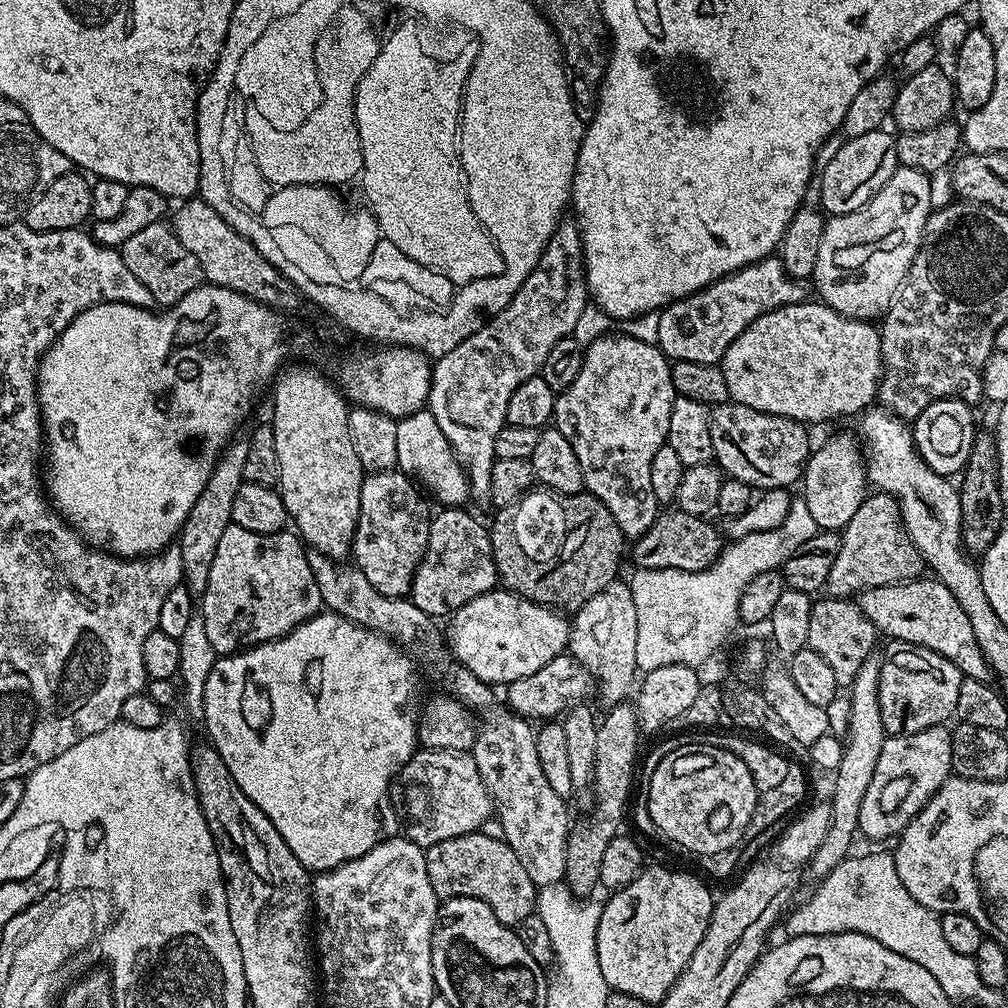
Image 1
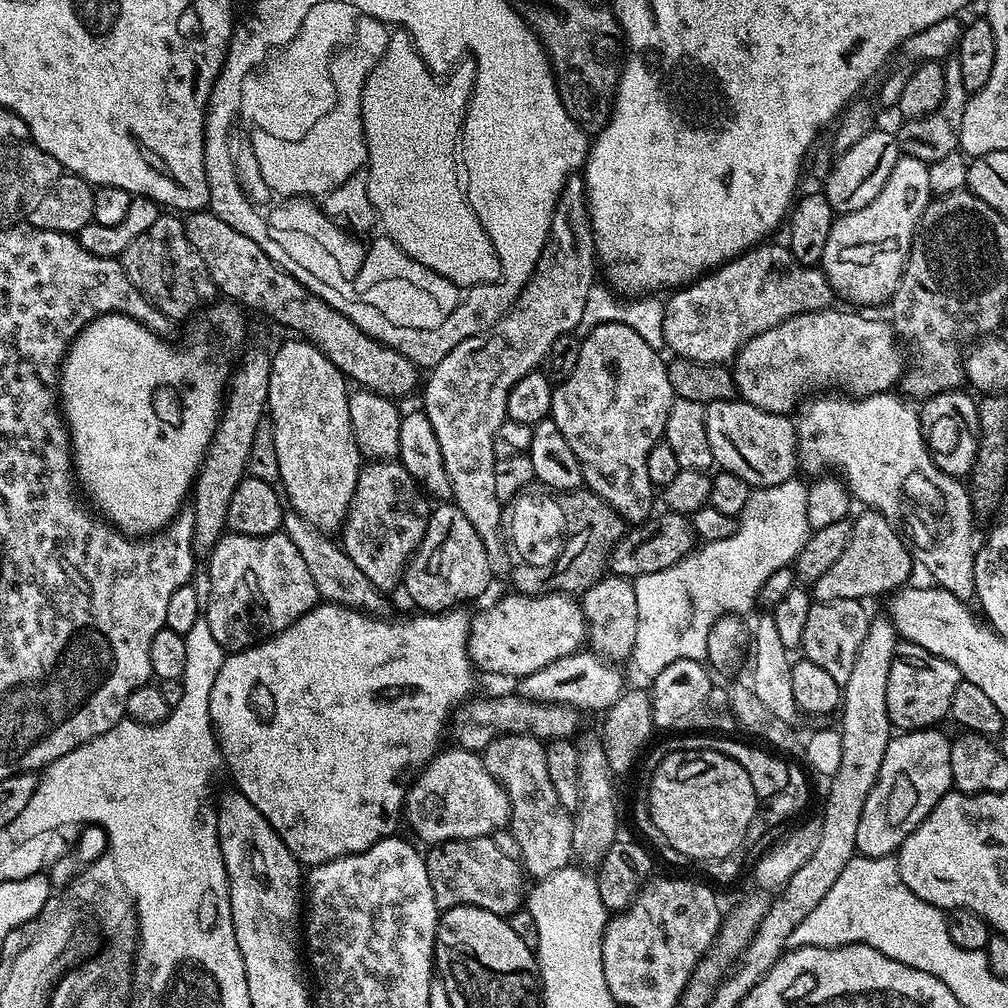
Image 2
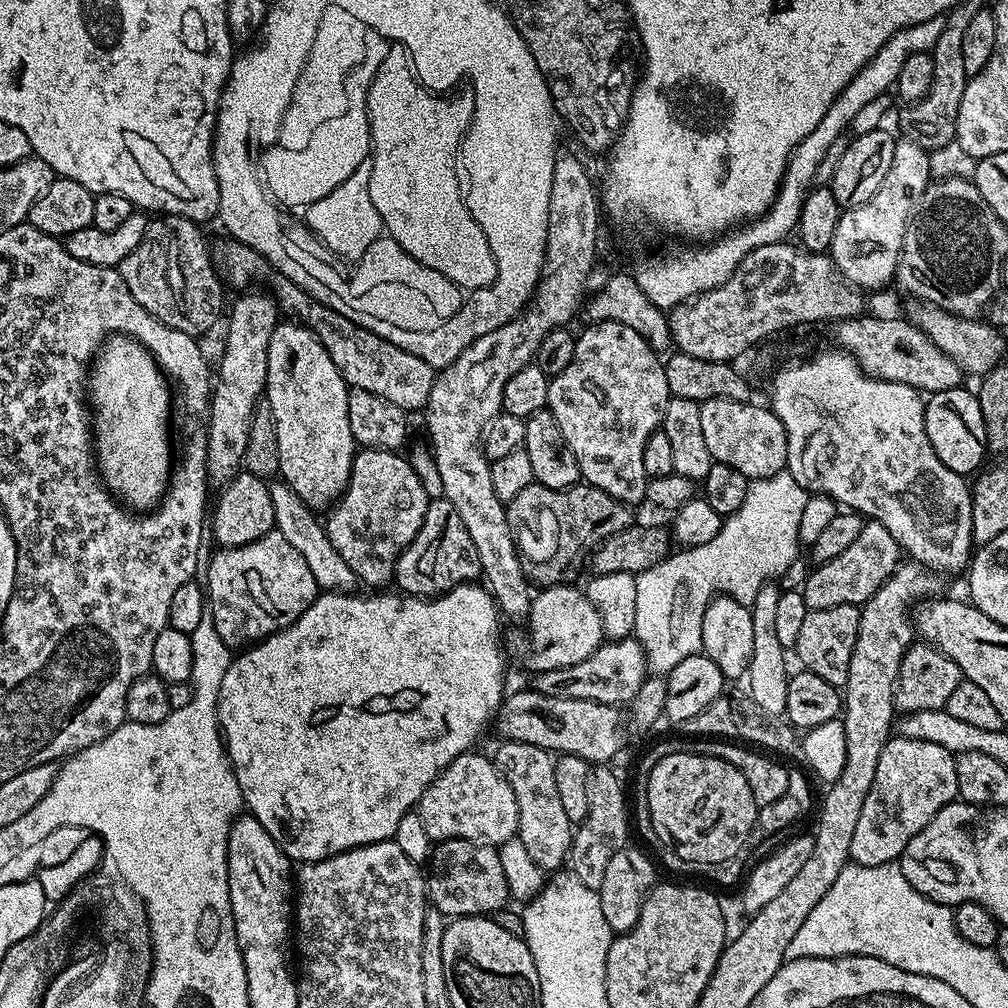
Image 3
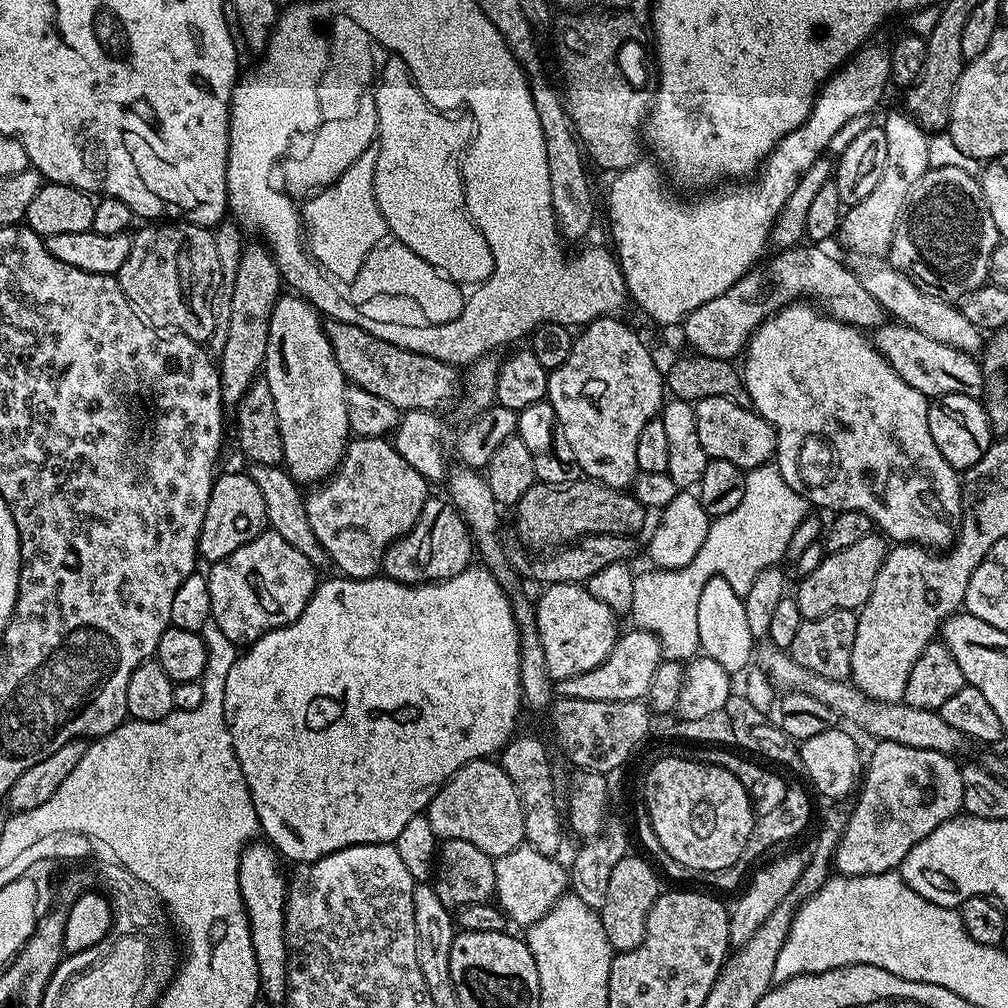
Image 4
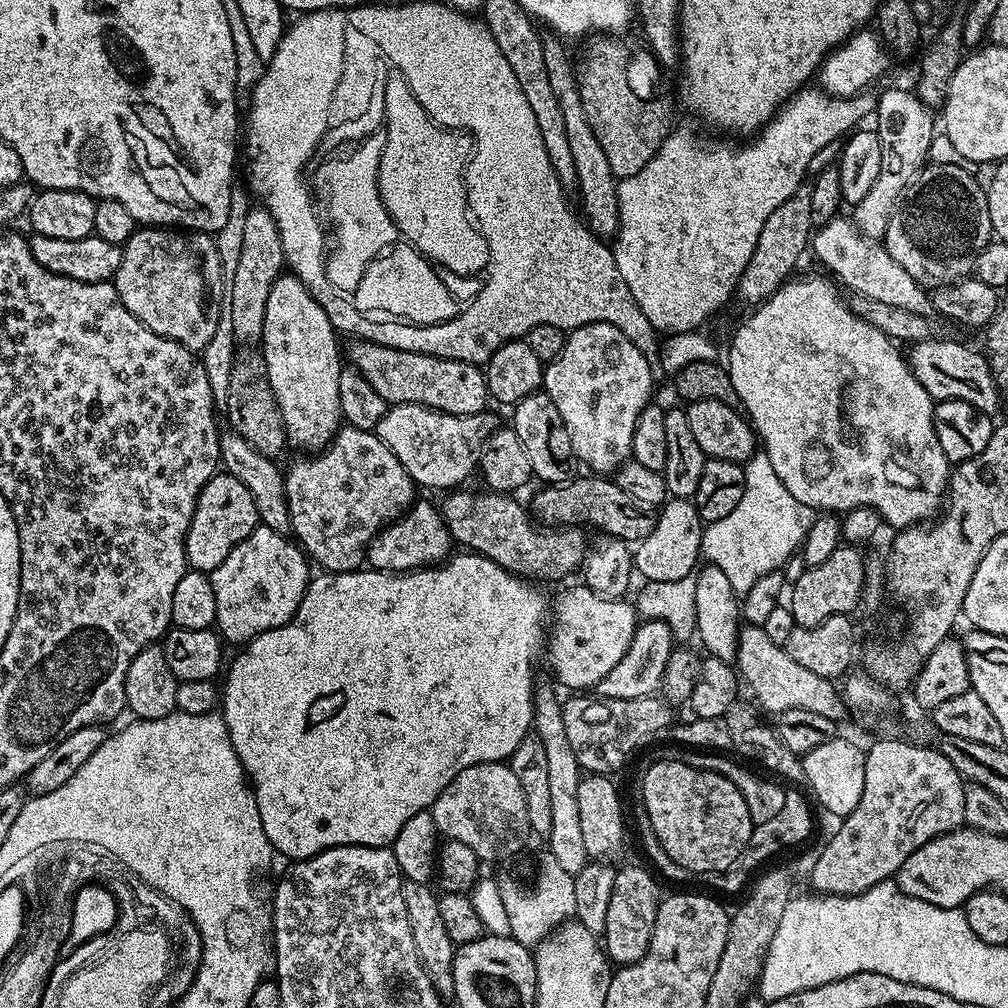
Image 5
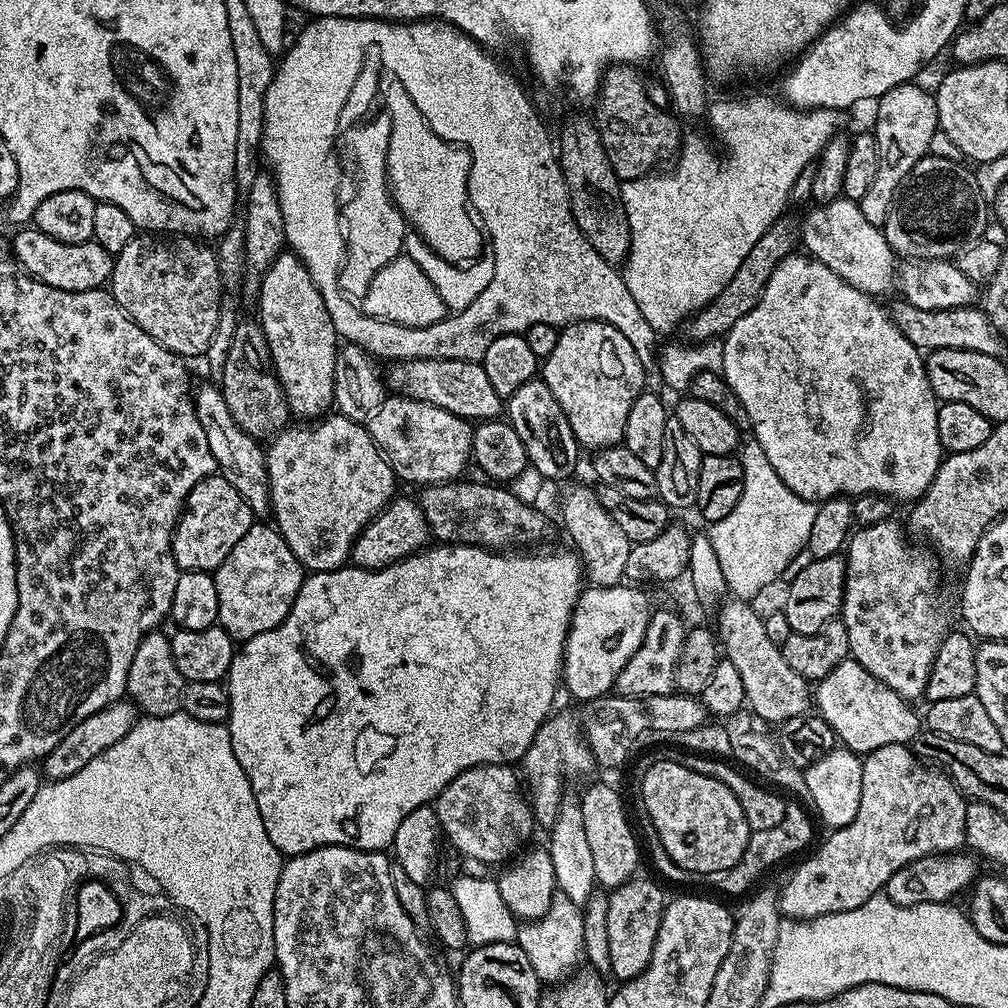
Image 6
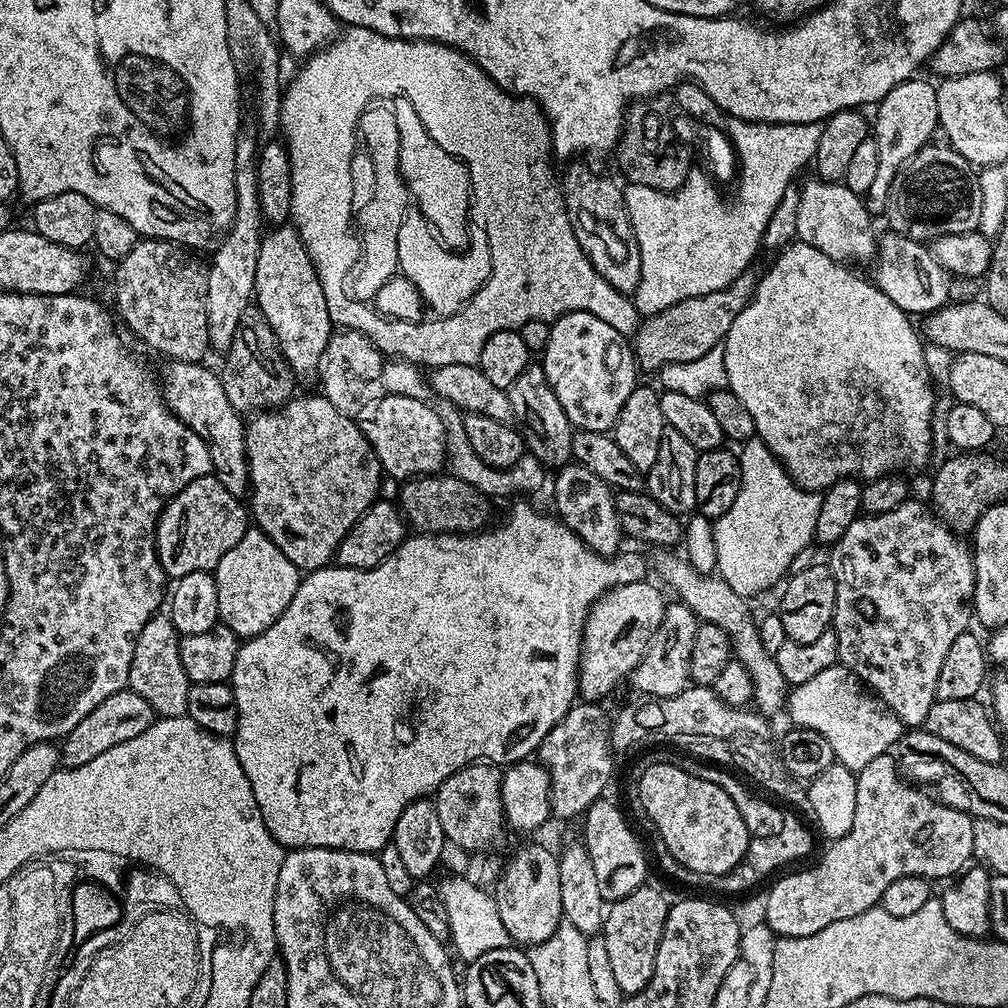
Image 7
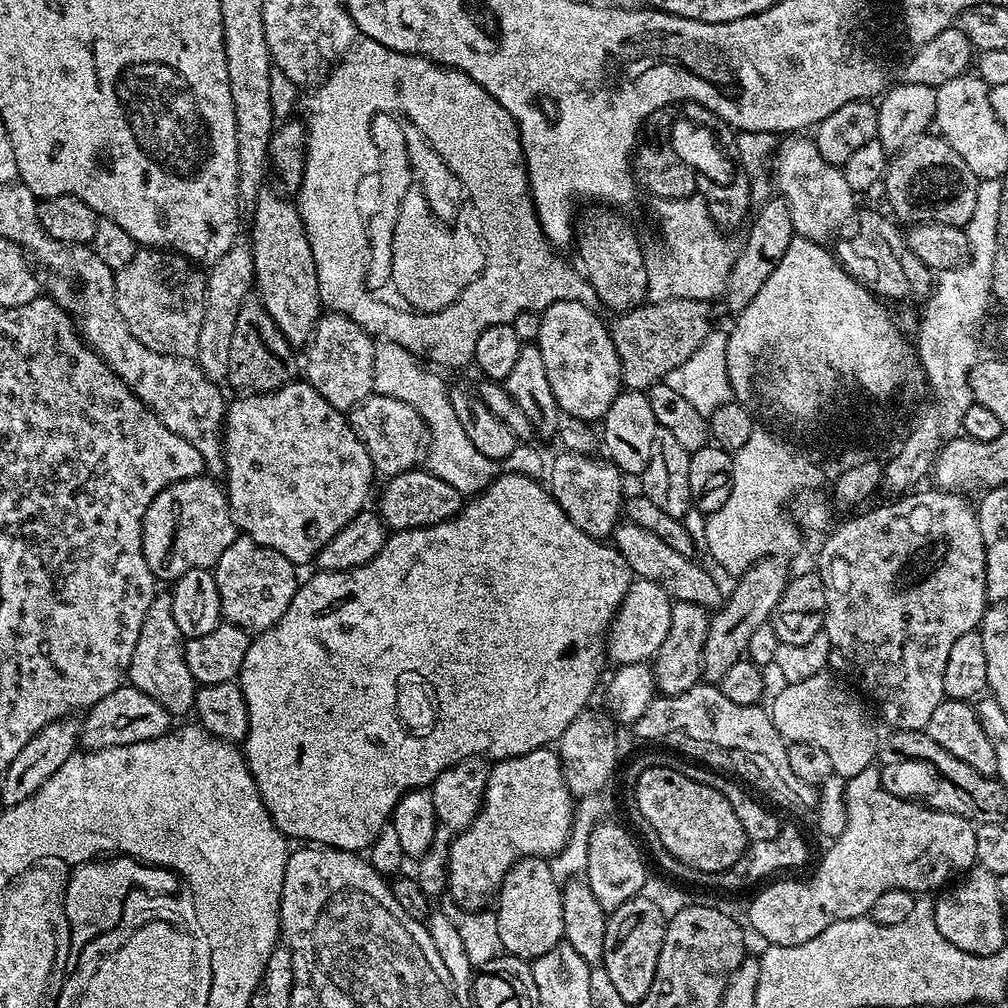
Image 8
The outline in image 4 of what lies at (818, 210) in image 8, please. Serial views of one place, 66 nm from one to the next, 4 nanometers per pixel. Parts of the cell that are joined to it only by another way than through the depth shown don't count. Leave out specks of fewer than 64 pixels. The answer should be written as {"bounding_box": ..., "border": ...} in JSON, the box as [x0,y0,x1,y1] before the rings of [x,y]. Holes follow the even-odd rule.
{"bounding_box":[859,262,981,354],"border":[[[887,262],[880,263],[877,268],[868,268],[865,272],[861,271],[859,278],[862,286],[866,286],[868,293],[874,294],[874,298],[878,298],[878,302],[882,302],[885,313],[893,321],[919,330],[922,334],[926,334],[926,338],[934,338],[934,342],[946,342],[946,346],[954,346],[963,352],[976,354],[981,351],[981,329],[972,325],[970,318],[966,318],[966,314],[962,314],[959,306],[942,298],[934,298],[930,294],[926,294],[921,290],[919,284],[910,282],[910,278],[906,278],[906,274],[900,269],[893,268]]]}

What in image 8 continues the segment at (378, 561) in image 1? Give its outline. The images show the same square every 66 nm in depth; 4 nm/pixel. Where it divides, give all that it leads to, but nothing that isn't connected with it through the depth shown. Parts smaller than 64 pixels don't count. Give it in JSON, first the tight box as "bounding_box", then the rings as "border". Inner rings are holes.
{"bounding_box":[222,382,374,565],"border":[[[293,382],[273,392],[240,394],[235,399],[236,401],[233,404],[231,401],[226,408],[222,425],[222,447],[226,481],[228,480],[228,484],[226,483],[228,505],[237,529],[254,542],[258,542],[270,550],[278,550],[278,554],[282,554],[292,564],[311,565],[315,561],[316,555],[322,550],[322,546],[326,546],[326,542],[330,542],[330,538],[334,538],[334,534],[338,534],[338,530],[342,530],[342,526],[346,526],[346,522],[354,519],[359,512],[365,511],[367,504],[364,503],[367,502],[368,495],[372,492],[372,476],[374,477],[370,454],[366,454],[366,446],[362,446],[360,439],[354,434],[347,415],[341,409],[330,406],[330,402],[326,402],[326,398],[322,398],[322,394],[318,394],[318,390],[314,390],[312,385],[307,382]]]}

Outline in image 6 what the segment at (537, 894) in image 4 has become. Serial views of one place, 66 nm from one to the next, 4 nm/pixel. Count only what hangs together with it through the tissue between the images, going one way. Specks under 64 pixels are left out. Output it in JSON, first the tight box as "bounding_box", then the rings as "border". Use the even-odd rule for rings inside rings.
{"bounding_box":[515,890,585,984],"border":[[[559,890],[555,892],[552,904],[545,916],[519,925],[515,943],[522,949],[533,966],[541,983],[557,984],[575,973],[584,953],[583,931],[585,929],[584,914],[581,907]]]}

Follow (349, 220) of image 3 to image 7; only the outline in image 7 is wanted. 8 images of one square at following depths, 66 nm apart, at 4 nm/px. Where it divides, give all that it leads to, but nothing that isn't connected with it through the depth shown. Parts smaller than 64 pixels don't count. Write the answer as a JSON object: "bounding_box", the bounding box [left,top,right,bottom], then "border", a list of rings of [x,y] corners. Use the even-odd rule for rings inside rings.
{"bounding_box":[350,102,410,302],"border":[[[384,102],[369,104],[360,113],[356,130],[359,143],[372,159],[372,197],[358,208],[360,258],[350,280],[350,295],[354,300],[372,302],[375,301],[378,290],[382,290],[382,286],[386,286],[386,282],[390,282],[390,278],[397,275],[398,230],[410,209],[410,197],[398,166],[398,126],[392,107]]]}

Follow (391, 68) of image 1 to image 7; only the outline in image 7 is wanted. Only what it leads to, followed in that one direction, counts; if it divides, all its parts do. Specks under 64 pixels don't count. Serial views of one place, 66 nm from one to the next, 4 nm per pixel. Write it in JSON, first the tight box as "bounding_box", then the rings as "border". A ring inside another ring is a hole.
{"bounding_box":[390,98,472,250],"border":[[[396,98],[391,101],[390,106],[394,110],[394,119],[398,126],[398,166],[404,185],[408,187],[411,203],[428,220],[429,226],[445,247],[455,250],[463,249],[469,241],[468,212],[470,216],[472,198],[472,183],[467,166],[454,154],[446,154],[446,150],[442,150],[442,146],[438,146],[438,142],[430,138],[426,126],[422,126],[422,118],[418,118],[418,113],[414,110],[414,106],[410,106],[410,102]]]}

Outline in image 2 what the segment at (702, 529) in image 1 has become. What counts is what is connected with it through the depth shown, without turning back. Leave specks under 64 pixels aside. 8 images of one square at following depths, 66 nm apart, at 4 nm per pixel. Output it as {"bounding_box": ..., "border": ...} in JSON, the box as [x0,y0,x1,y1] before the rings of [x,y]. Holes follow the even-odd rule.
{"bounding_box":[607,511,698,578],"border":[[[661,511],[638,524],[629,527],[624,537],[612,548],[608,556],[607,571],[613,576],[627,576],[635,578],[642,574],[654,574],[654,570],[666,570],[666,566],[674,566],[682,562],[694,551],[698,544],[698,537],[692,531],[692,521],[689,517],[677,512]]]}

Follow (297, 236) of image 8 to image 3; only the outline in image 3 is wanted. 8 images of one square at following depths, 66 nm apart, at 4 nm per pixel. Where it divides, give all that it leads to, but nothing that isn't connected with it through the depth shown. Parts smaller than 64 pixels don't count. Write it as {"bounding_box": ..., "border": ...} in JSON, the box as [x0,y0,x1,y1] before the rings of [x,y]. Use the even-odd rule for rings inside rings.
{"bounding_box":[266,322,358,510],"border":[[[295,322],[277,323],[274,334],[270,334],[266,407],[271,410],[278,430],[278,476],[313,510],[331,509],[348,489],[350,470],[358,451],[354,434],[350,434],[348,389],[348,383],[342,378],[342,374],[338,374],[338,366],[334,366],[330,354],[326,354],[309,328]]]}

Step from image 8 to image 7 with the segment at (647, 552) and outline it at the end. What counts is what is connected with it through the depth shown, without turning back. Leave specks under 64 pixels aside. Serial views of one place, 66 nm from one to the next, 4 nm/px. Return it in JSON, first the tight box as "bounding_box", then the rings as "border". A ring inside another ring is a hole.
{"bounding_box":[656,550,786,714],"border":[[[668,550],[663,554],[665,556],[660,556],[656,560],[657,574],[676,591],[675,599],[686,605],[695,614],[697,621],[726,630],[732,643],[733,657],[738,662],[742,662],[742,666],[746,666],[750,674],[750,682],[754,682],[752,699],[755,707],[764,714],[776,712],[779,708],[781,711],[786,704],[784,678],[778,670],[775,655],[768,652],[766,646],[762,646],[757,621],[754,616],[752,620],[751,614],[748,613],[749,601],[738,595],[720,575],[700,573],[683,555],[675,556],[677,554],[675,551]]]}

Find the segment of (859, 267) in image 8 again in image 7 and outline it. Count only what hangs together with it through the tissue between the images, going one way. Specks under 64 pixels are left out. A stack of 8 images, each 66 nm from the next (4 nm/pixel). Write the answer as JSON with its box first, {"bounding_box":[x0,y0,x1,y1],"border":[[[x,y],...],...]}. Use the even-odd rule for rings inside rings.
{"bounding_box":[874,230,953,318],"border":[[[888,230],[879,237],[876,245],[874,265],[876,264],[875,284],[882,294],[894,302],[904,312],[920,318],[925,314],[939,311],[949,303],[948,295],[952,292],[953,277],[944,269],[931,251],[921,241],[911,240],[902,234]]]}

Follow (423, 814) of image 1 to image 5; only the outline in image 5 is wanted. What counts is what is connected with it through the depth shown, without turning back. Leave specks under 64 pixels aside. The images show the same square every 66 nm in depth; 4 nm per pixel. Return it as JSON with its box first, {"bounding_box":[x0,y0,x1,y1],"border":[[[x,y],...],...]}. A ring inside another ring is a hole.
{"bounding_box":[430,762,533,861],"border":[[[504,762],[475,764],[462,770],[462,774],[438,794],[430,811],[439,835],[468,846],[479,861],[508,860],[518,855],[528,836],[533,835],[530,814],[526,814],[526,794],[522,794],[522,785],[514,770]]]}

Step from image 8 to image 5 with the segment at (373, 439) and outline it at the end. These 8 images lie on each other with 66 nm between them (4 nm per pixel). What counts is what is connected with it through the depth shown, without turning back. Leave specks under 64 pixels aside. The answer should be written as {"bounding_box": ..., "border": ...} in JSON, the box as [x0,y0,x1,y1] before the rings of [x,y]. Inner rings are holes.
{"bounding_box":[374,404,502,490],"border":[[[393,404],[388,409],[388,413],[378,422],[374,429],[376,437],[383,442],[386,447],[402,462],[406,474],[410,474],[412,483],[424,488],[444,488],[443,490],[456,490],[471,472],[477,471],[482,446],[486,446],[486,438],[494,434],[496,429],[501,427],[502,420],[492,413],[492,410],[485,410],[478,414],[466,414],[465,416],[455,416],[439,412],[426,406],[417,404]]]}

